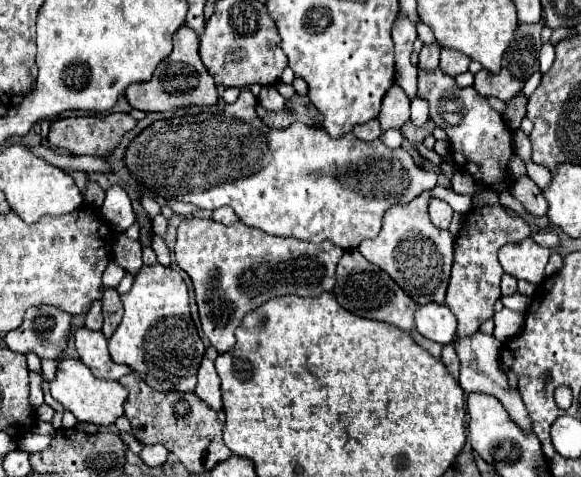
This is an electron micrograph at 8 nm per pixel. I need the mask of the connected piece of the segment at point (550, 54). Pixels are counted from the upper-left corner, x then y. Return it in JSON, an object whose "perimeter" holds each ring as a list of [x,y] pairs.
{"perimeter":[[[545,43],[541,47],[541,55],[539,55],[539,61],[541,61],[541,73],[547,73],[549,67],[553,65],[553,59],[555,59],[555,49],[551,43]]]}

